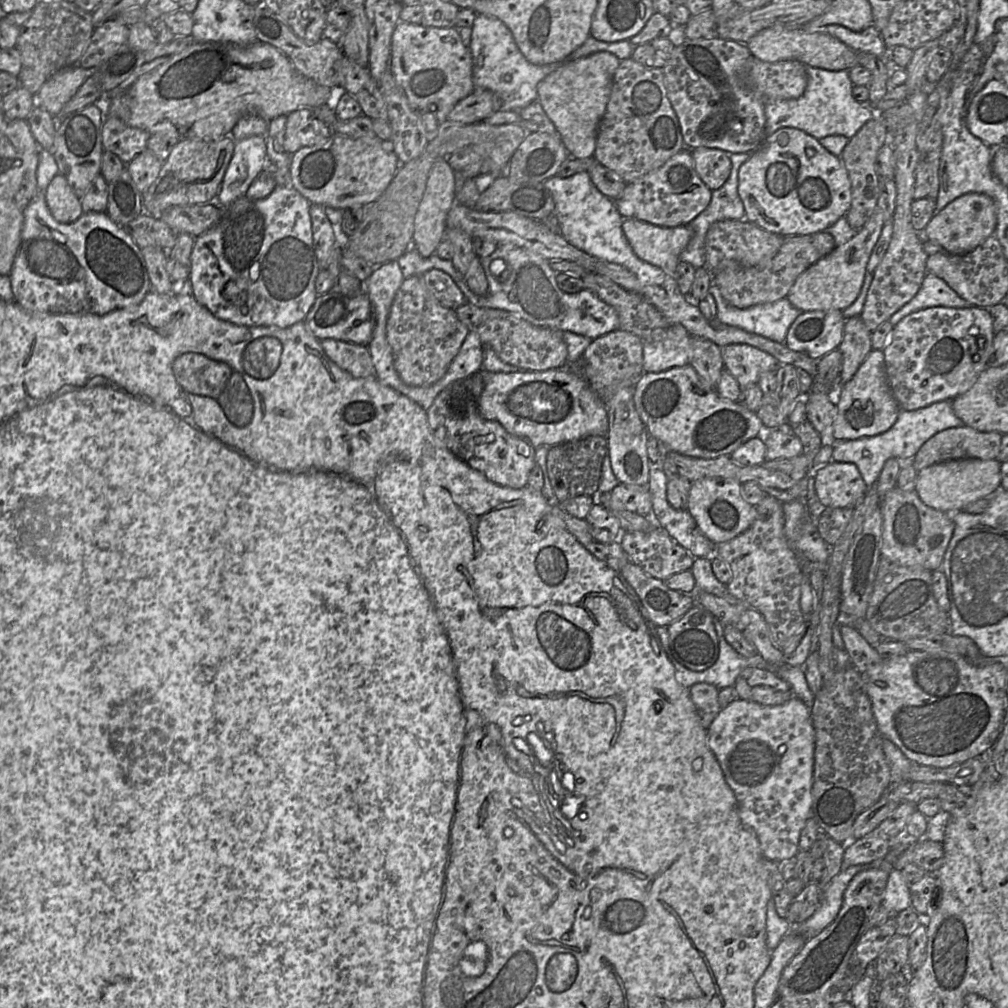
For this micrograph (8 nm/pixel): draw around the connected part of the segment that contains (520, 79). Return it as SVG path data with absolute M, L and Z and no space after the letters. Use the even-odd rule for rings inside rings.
M477 15L472 28L470 51L475 89L491 90L502 100L501 110L519 111L538 100L538 84L566 61L547 65L530 63L517 46L511 30L498 18Z

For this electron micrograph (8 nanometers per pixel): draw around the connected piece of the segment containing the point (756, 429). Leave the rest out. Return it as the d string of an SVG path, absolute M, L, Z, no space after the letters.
M690 364L661 372L644 372L635 386L633 399L648 434L662 441L668 451L687 456L730 455L749 439L761 437L762 432L768 430L756 412L721 397L704 380L701 382Z

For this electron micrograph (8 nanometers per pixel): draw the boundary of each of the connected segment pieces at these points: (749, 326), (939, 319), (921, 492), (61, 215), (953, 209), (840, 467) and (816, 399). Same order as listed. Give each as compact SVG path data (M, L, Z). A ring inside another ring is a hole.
M715 284L710 285L708 293L716 302L717 321L779 343L785 343L789 327L803 313L794 307L787 297L740 309L728 304Z
M936 306L902 318L882 349L888 383L901 410L913 411L967 392L987 367L994 335L992 317L984 307Z
M980 459L950 460L928 466L917 473L915 491L921 501L936 510L955 513L968 504L991 496L1001 485L1000 462Z
M59 173L53 177L43 195L50 213L59 223L73 223L83 214L80 199Z
M966 193L933 215L923 229L923 239L937 243L947 253L964 254L993 235L996 222L996 207L991 197L983 193Z
M829 461L814 478L815 493L824 507L854 507L868 490L854 463Z
M809 392L803 400L806 405L806 416L807 420L813 425L815 430L820 434L823 445L836 444L837 441L844 440L834 440L833 433L833 423L838 414L837 405L831 403L828 394L825 393L811 393Z

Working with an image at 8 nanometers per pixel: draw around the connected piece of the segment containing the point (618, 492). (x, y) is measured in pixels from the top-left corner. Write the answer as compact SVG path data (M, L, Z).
M619 483L609 492L604 505L609 510L627 510L641 516L652 511L652 500L648 486Z

